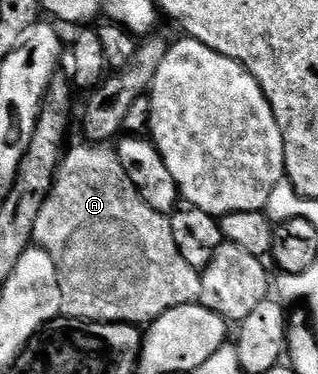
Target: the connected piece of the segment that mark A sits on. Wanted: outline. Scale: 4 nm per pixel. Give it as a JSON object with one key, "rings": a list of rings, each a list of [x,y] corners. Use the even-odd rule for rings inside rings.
{"rings":[[[81,143],[75,149],[65,150],[65,156],[59,163],[58,171],[51,185],[50,193],[44,200],[44,207],[37,216],[34,231],[33,244],[42,248],[52,257],[56,271],[59,275],[60,293],[63,295],[62,313],[68,317],[75,317],[77,321],[105,321],[107,323],[121,323],[123,325],[145,326],[156,320],[164,311],[181,305],[192,305],[198,301],[200,295],[200,283],[202,282],[199,270],[188,267],[184,255],[176,247],[176,238],[172,236],[172,223],[167,214],[160,211],[152,211],[148,203],[136,191],[132,179],[128,179],[128,171],[124,171],[124,163],[120,163],[117,148],[106,143]]]}

